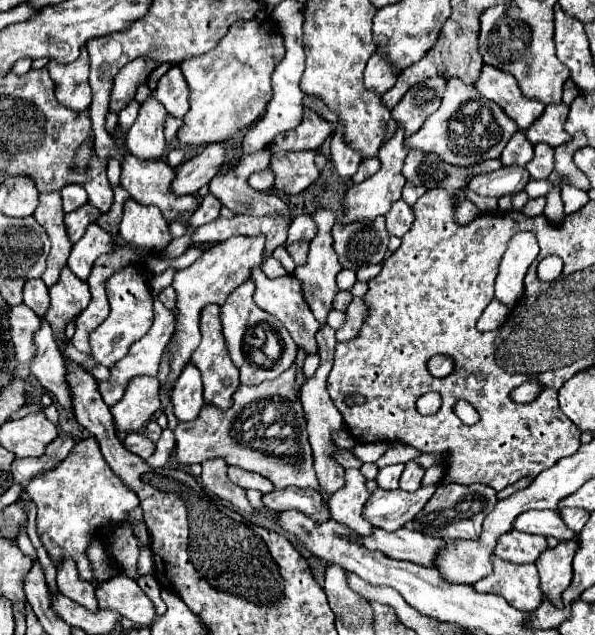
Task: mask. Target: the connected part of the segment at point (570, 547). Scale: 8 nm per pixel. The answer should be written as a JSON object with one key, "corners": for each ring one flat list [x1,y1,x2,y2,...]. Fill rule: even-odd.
{"corners":[[578,540,560,542,556,548,548,548,536,560,536,568,540,574,540,590,544,598,562,608,562,592,568,588,572,580,572,558,578,550]]}

